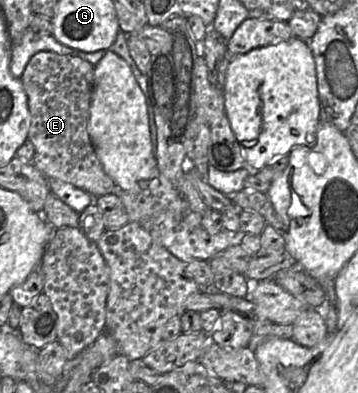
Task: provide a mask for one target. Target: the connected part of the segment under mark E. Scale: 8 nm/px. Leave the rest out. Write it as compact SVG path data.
M38 52L28 62L20 80L27 95L31 118L27 139L35 148L32 164L45 177L72 184L96 199L106 194L117 193L118 189L115 182L105 173L88 133L94 70L94 65L76 56Z

